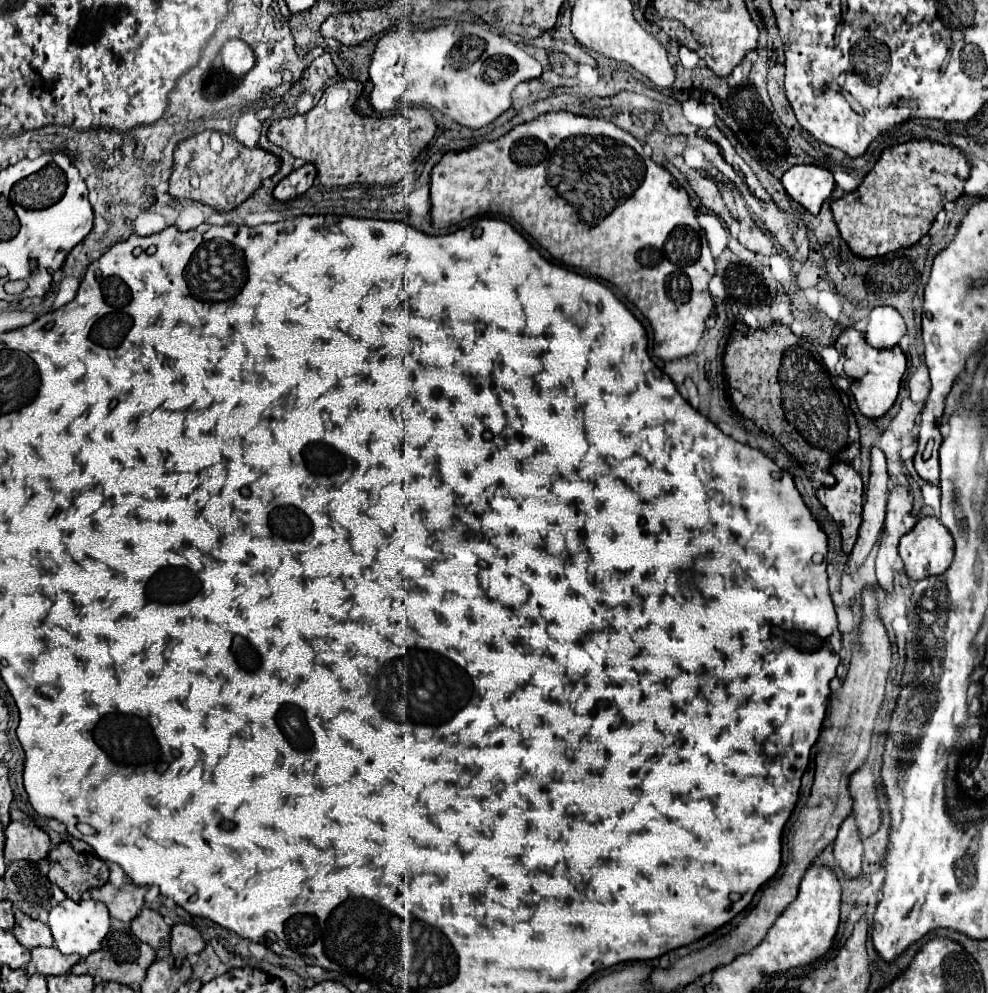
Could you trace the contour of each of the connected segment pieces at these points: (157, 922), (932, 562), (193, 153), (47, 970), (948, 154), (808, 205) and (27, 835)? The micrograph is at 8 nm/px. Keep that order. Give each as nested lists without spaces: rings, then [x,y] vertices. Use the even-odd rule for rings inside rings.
[[[143,908],[133,920],[131,920],[131,932],[145,944],[151,944],[151,948],[167,948],[171,938],[171,928],[165,924],[163,916],[151,908]]]
[[[921,518],[899,542],[899,556],[911,580],[943,574],[953,560],[953,536],[937,518]]]
[[[209,130],[185,138],[177,144],[173,154],[173,170],[169,178],[169,194],[173,198],[191,198],[205,206],[211,206],[219,212],[229,212],[245,202],[265,178],[271,178],[279,170],[279,158],[263,148],[245,148],[233,136],[223,134],[225,148],[221,152],[213,152],[209,148]],[[191,174],[199,174],[199,188],[195,190],[189,184]]]
[[[55,946],[49,948],[35,948],[31,950],[31,962],[27,966],[29,974],[43,974],[43,976],[61,976],[67,974],[71,970],[73,964],[77,964],[81,960],[81,956],[75,954],[61,954]]]
[[[909,140],[885,148],[863,184],[831,204],[843,240],[861,258],[885,256],[887,252],[917,244],[929,232],[943,206],[963,196],[969,170],[971,162],[957,146],[933,140]]]
[[[795,166],[781,178],[787,194],[811,214],[819,214],[821,204],[835,188],[833,174],[819,166]]]
[[[11,810],[11,822],[5,826],[5,858],[39,862],[49,850],[49,836],[25,812]]]

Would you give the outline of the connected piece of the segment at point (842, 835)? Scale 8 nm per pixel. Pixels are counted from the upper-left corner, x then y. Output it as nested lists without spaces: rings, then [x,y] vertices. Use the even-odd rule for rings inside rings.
[[[851,816],[839,828],[839,834],[833,842],[833,856],[837,860],[837,866],[843,870],[847,878],[857,878],[861,874],[863,842]]]

